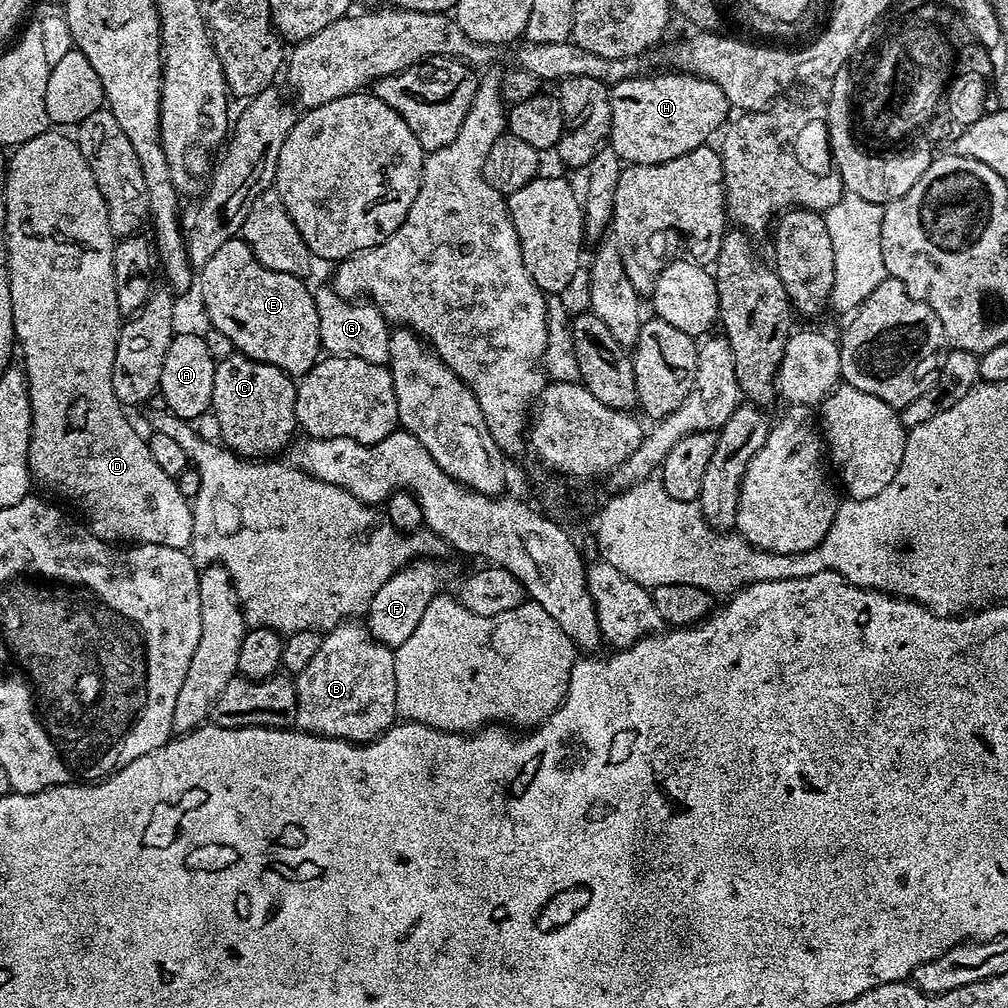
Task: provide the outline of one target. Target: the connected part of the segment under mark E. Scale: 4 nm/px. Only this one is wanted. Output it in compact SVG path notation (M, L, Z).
M243 238L227 240L204 268L198 272L198 288L204 299L204 308L208 311L208 324L222 330L230 342L234 342L237 353L248 356L258 362L266 362L270 366L278 366L293 378L305 376L321 359L320 331L318 330L318 310L313 289L304 285L305 281L298 276L278 274L278 270L270 270L254 258L250 246Z

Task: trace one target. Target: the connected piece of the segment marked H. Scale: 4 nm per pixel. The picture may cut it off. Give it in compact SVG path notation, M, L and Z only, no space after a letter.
M679 70L671 71L664 72L661 76L641 74L632 80L623 80L611 85L612 131L610 133L610 147L625 165L670 162L671 159L678 158L680 155L702 147L711 141L711 136L716 131L717 135L729 119L730 105L726 94L722 94L722 90L718 90L718 86L714 86L714 82Z

